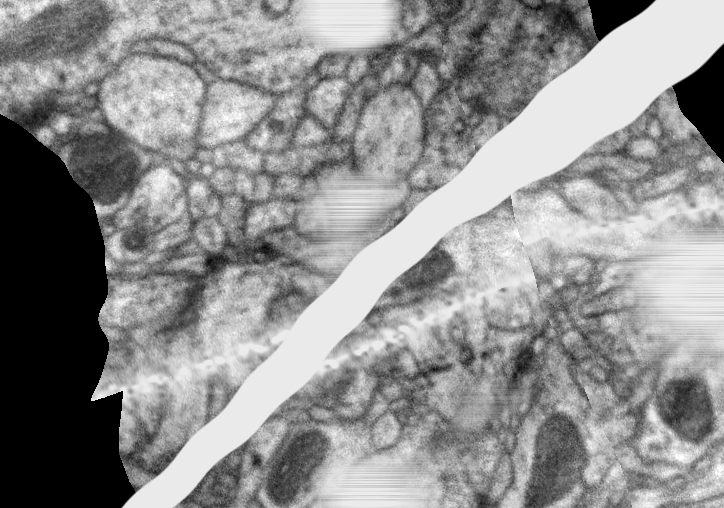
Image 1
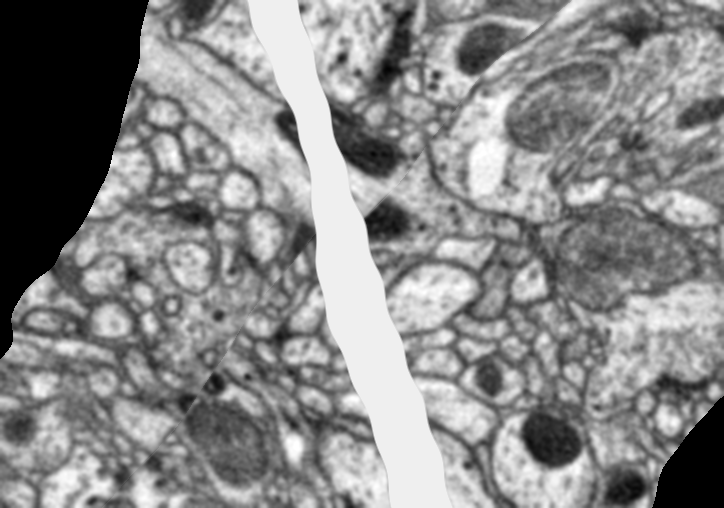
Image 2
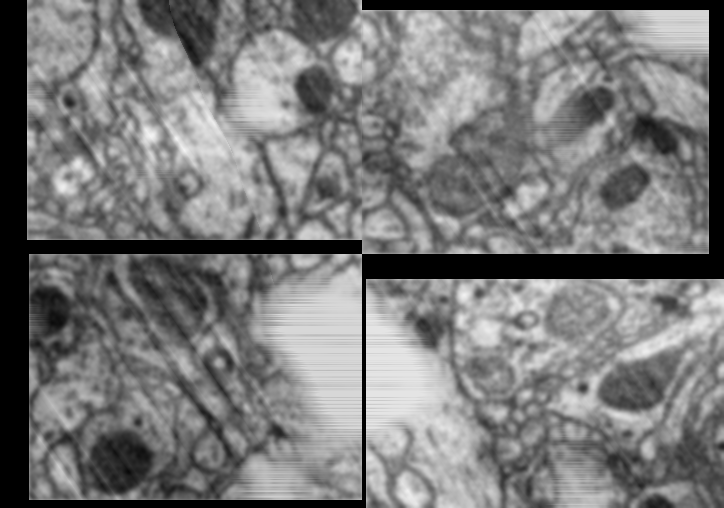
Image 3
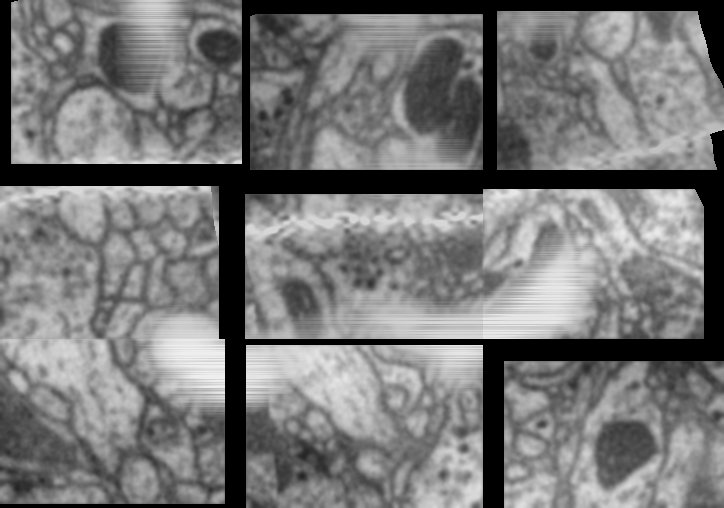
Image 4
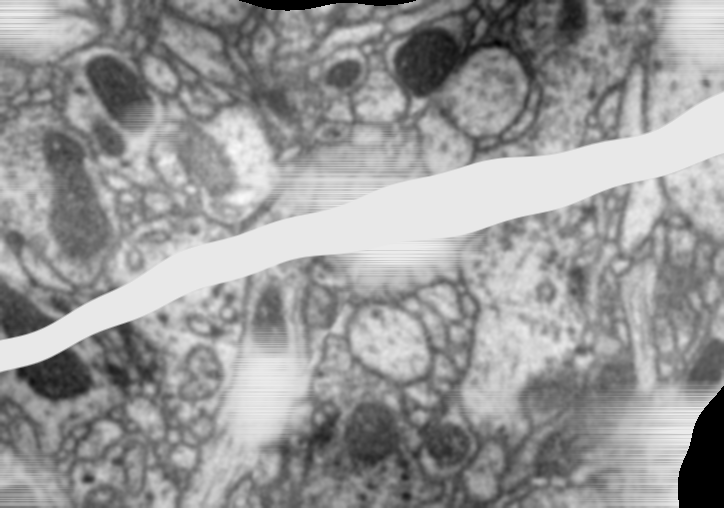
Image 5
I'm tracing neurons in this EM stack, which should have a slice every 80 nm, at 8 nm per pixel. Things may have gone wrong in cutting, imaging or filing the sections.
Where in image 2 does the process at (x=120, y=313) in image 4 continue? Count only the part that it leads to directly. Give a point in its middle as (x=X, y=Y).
(x=443, y=361)

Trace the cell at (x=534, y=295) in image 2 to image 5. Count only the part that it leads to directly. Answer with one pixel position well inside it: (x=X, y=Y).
(x=330, y=273)

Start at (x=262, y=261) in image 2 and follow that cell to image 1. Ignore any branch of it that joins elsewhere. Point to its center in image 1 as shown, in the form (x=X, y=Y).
(x=486, y=132)

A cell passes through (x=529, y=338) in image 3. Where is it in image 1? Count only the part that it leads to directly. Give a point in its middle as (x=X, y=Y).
(x=468, y=393)

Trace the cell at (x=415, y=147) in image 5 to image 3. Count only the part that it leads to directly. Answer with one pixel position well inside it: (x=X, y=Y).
(x=347, y=139)

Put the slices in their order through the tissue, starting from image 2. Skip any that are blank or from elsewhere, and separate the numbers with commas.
2, 3, 1, 5, 4

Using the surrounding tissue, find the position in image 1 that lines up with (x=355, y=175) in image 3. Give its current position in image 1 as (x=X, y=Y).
(x=271, y=165)

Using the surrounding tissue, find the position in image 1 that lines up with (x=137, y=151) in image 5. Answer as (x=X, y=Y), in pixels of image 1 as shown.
(x=351, y=424)

